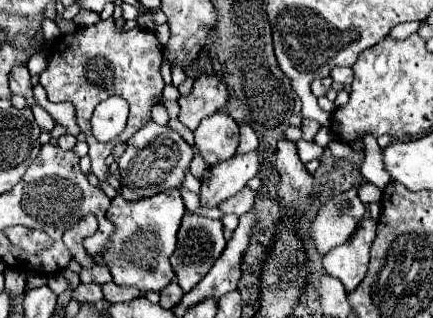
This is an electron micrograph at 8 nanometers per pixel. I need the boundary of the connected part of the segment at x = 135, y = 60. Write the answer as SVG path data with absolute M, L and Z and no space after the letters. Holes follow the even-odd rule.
M113 18L101 20L87 28L77 28L73 34L61 36L53 42L49 54L49 66L41 72L41 84L47 90L49 102L73 102L77 108L77 124L81 132L87 136L89 156L91 156L91 172L105 182L107 180L107 166L105 158L113 152L115 144L127 142L139 126L145 126L151 120L151 108L157 102L157 96L163 92L163 78L161 78L161 62L163 62L163 46L159 44L157 36L149 30L131 28L119 32ZM109 96L121 96L129 102L129 120L127 128L111 142L101 144L91 134L89 120L93 110L99 102L107 100Z

